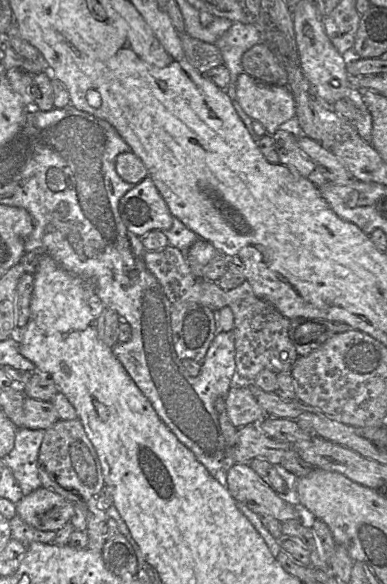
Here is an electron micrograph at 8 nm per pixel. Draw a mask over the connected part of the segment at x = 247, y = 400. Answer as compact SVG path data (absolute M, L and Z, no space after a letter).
M235 380L225 399L227 415L236 428L257 424L267 417L246 383Z

